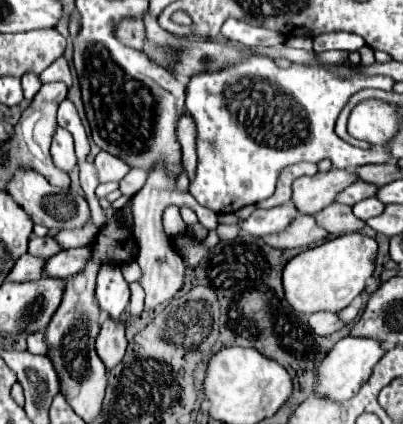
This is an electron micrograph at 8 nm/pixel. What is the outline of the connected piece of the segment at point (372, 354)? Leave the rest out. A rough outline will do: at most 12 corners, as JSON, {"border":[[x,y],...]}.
{"border":[[347,336],[325,356],[317,394],[347,400],[385,356],[381,342]]}

